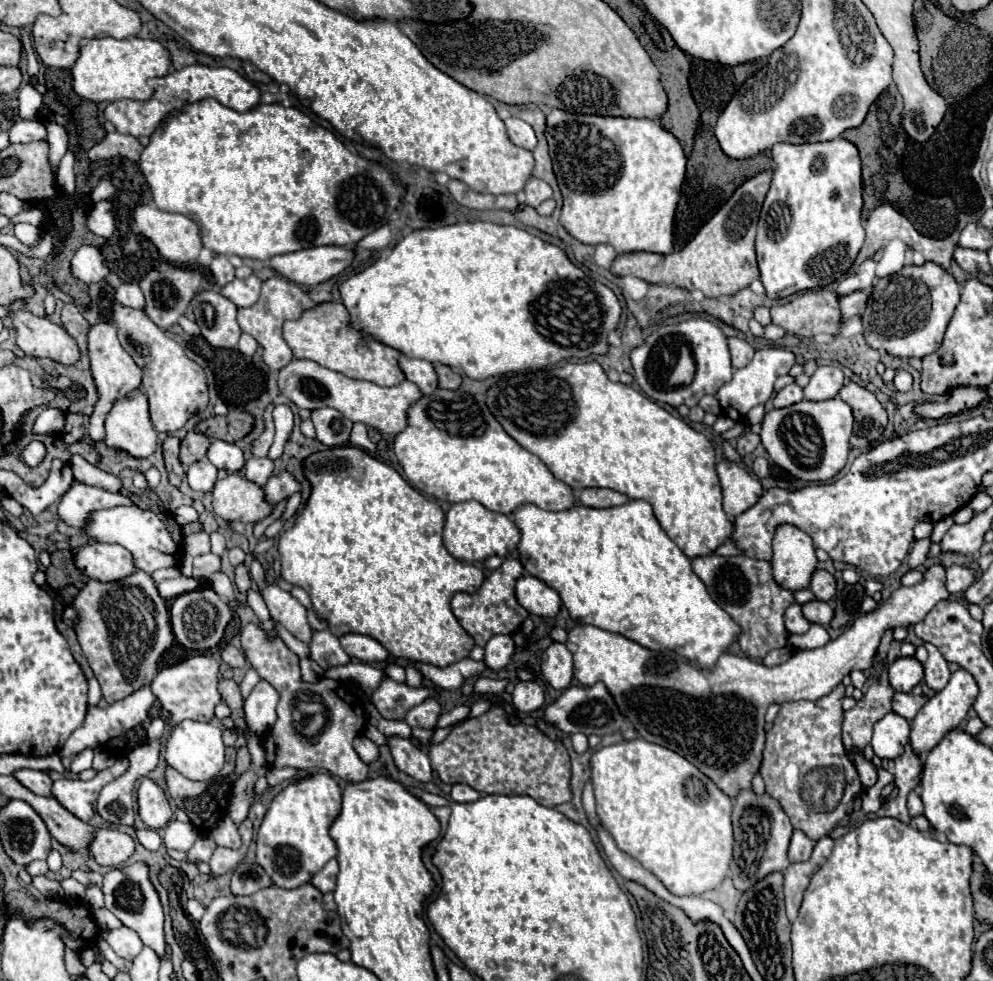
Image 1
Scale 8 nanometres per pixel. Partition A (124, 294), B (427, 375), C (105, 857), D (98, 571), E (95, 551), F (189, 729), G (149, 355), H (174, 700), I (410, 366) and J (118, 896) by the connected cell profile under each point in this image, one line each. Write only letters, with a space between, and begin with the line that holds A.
A
B I
C
D E
F
G
H
J

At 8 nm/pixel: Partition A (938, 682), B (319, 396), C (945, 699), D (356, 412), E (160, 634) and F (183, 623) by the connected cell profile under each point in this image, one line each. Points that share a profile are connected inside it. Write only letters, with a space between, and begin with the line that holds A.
A
B D
C
E
F

